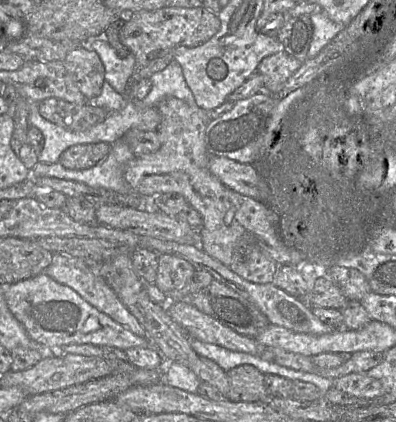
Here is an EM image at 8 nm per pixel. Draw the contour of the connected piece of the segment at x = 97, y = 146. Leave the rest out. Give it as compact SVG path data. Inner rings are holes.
M105 142L74 145L61 154L59 163L67 169L88 169L102 161L110 150L111 145Z

